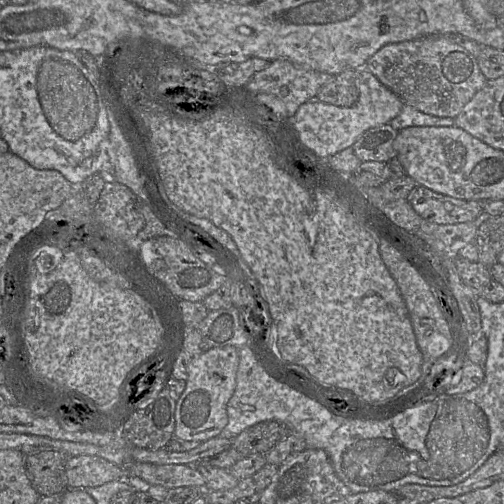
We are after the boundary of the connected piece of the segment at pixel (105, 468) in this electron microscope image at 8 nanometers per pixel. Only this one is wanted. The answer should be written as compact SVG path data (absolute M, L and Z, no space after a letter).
M92 455L66 457L67 489L97 487L114 481L127 473L116 464Z

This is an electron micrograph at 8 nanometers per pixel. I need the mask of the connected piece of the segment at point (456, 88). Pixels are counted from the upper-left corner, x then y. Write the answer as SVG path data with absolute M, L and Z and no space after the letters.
M446 35L387 44L362 69L371 72L405 105L437 117L455 118L487 81L477 58Z

